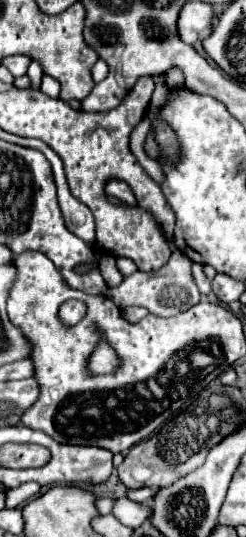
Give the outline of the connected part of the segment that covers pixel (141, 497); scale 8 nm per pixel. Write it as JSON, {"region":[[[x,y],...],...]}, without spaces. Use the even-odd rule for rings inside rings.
{"region":[[[144,487],[144,489],[136,489],[136,491],[128,491],[128,499],[136,501],[136,503],[148,503],[148,501],[152,501],[154,495],[156,495],[156,489],[152,489],[152,487]]]}

